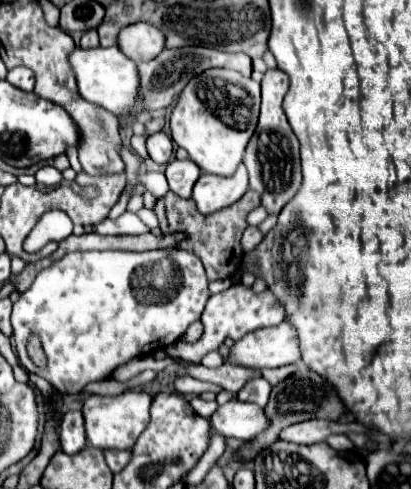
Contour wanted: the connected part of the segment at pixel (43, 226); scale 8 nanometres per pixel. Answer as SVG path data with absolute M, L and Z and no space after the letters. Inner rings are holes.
M51 210L37 222L37 228L25 240L25 248L27 248L27 244L33 248L41 248L43 244L47 244L51 240L61 242L71 234L71 230L73 230L73 224L71 224L69 216L65 212Z

